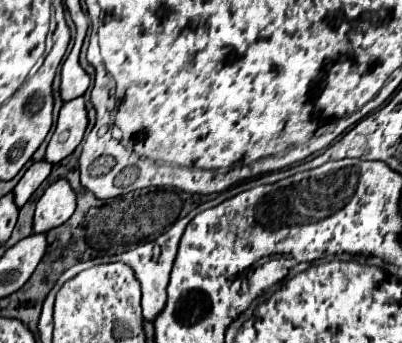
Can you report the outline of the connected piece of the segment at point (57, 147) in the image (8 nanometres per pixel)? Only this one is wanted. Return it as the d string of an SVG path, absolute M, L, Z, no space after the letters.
M77 97L61 107L59 119L55 125L55 133L45 151L45 159L55 165L61 159L65 159L67 155L71 155L75 151L75 147L81 143L85 129L87 129L85 101L83 101L83 97Z

